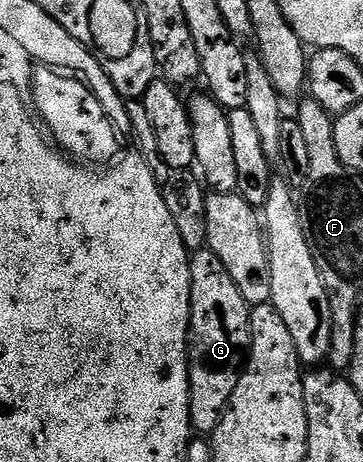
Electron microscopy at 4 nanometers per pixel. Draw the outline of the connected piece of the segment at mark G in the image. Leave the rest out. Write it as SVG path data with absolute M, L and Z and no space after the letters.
M208 246L201 247L192 253L189 262L191 274L191 302L189 303L189 422L192 431L197 434L212 434L221 425L221 417L229 407L229 399L239 385L242 369L246 365L247 353L250 351L250 309L251 306L239 294L239 286L231 282L227 266L219 262Z

